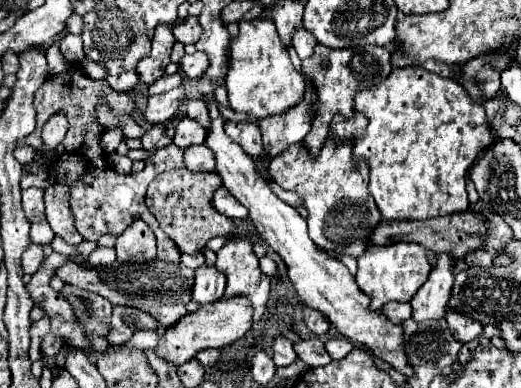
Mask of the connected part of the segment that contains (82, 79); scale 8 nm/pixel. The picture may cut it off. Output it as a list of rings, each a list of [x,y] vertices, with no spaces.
[[[70,66],[68,72],[64,72],[64,74],[50,76],[42,84],[42,90],[38,90],[38,94],[34,98],[34,108],[38,114],[36,130],[16,146],[32,146],[32,148],[40,150],[42,148],[40,132],[42,132],[42,126],[46,124],[48,116],[52,116],[56,112],[64,112],[70,126],[68,126],[66,140],[60,148],[60,154],[56,158],[56,170],[60,174],[58,182],[68,184],[72,190],[70,206],[72,206],[72,212],[76,218],[76,228],[84,236],[84,240],[98,240],[104,234],[120,236],[126,230],[126,226],[130,226],[134,220],[144,220],[156,234],[158,258],[166,258],[166,262],[180,262],[178,246],[170,238],[166,238],[166,234],[158,226],[156,218],[146,208],[144,196],[146,196],[148,184],[158,174],[162,174],[166,170],[182,168],[182,150],[178,150],[178,146],[174,146],[174,144],[166,146],[164,156],[158,156],[158,166],[144,168],[138,174],[124,176],[124,174],[118,174],[116,170],[112,170],[104,158],[102,148],[100,148],[100,136],[102,136],[104,128],[96,122],[96,104],[100,102],[102,96],[106,98],[106,102],[114,110],[114,114],[130,114],[134,110],[134,102],[128,94],[116,92],[116,90],[112,92],[104,80],[92,80],[84,72],[80,72],[76,66]]]

